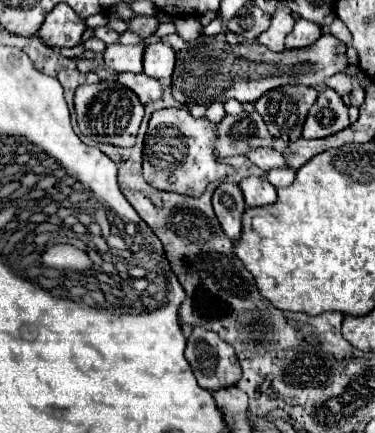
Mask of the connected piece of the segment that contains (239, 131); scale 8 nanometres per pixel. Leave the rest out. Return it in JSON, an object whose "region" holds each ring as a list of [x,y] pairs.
{"region":[[[242,112],[238,116],[226,116],[218,124],[218,142],[216,142],[216,156],[246,156],[246,152],[254,148],[272,148],[276,142],[270,136],[262,116],[258,112]]]}

